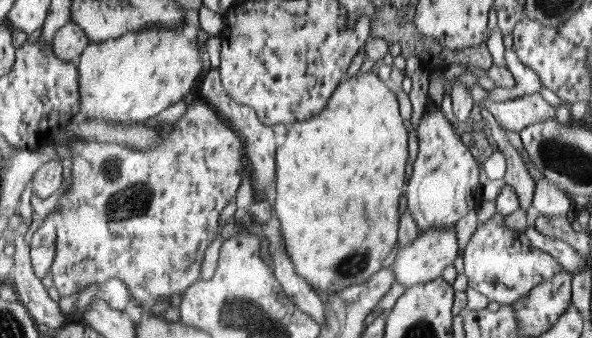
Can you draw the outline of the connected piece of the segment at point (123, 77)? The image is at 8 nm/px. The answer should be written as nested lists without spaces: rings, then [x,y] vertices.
[[[141,28],[137,32],[127,32],[121,37],[116,39],[107,39],[101,42],[90,43],[86,47],[86,50],[82,52],[82,55],[76,60],[78,65],[78,71],[80,72],[80,88],[82,96],[82,112],[86,114],[86,119],[103,119],[106,121],[115,121],[115,124],[145,124],[143,123],[147,118],[152,118],[161,114],[165,108],[169,108],[175,102],[183,100],[185,94],[191,92],[191,88],[197,84],[197,78],[201,76],[201,70],[203,70],[203,64],[201,64],[201,52],[199,52],[199,44],[197,43],[197,34],[195,28]]]

